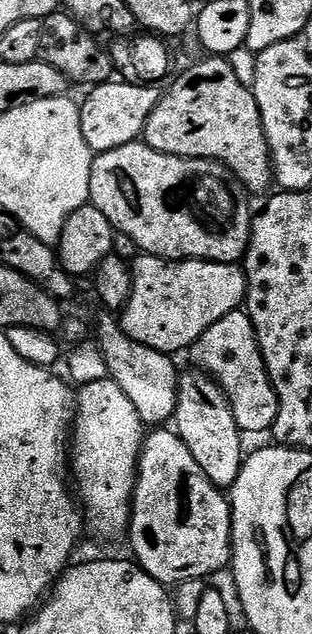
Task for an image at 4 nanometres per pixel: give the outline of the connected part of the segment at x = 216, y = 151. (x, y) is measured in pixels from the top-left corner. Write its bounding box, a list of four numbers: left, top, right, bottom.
[143,55,275,194]

